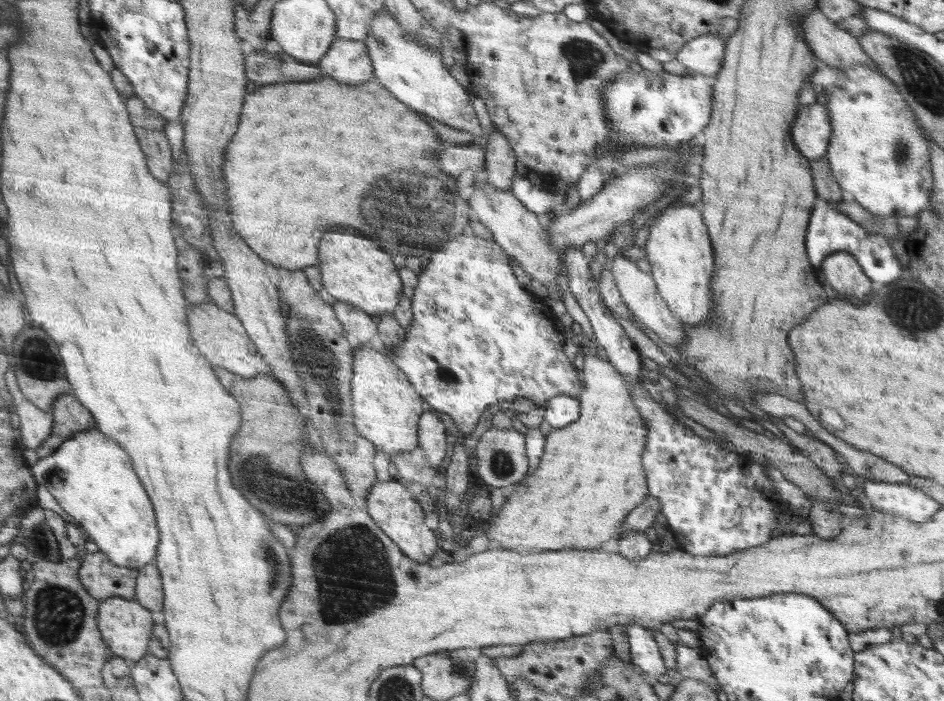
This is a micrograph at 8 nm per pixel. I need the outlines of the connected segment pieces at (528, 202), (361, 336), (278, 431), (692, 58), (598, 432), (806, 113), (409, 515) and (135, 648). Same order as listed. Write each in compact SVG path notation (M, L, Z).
M514 178L510 191L517 195L531 211L541 217L544 217L544 214L554 207L565 208L564 195L555 189L547 190L545 187L534 185L526 178Z
M336 301L334 305L337 310L337 318L349 333L351 344L369 344L376 339L378 325L372 320L371 314L344 301Z
M215 365L214 369L224 386L234 392L236 398L242 398L242 426L234 440L232 458L234 482L242 480L242 494L254 498L254 506L276 523L304 526L323 520L331 510L330 503L324 493L306 478L301 467L302 454L304 450L308 452L313 441L310 420L304 410L292 404L285 385L272 374L260 373L244 378L220 365Z
M702 35L674 55L686 72L702 74L712 80L724 63L726 42L717 35Z
M584 346L584 383L583 393L578 396L580 402L580 417L574 422L568 424L564 428L553 429L545 436L544 454L541 456L540 464L534 472L530 472L524 480L518 482L518 486L507 489L506 502L502 504L502 510L499 515L494 517L491 512L491 517L486 520L490 523L490 529L487 530L487 536L491 539L491 548L504 548L506 550L520 551L522 553L540 553L541 551L558 551L558 550L572 550L571 547L577 547L576 550L592 550L601 547L609 546L610 543L616 543L622 534L622 524L628 520L628 516L633 513L636 506L648 496L648 489L646 488L646 471L644 467L644 452L645 446L649 440L649 429L646 426L644 416L640 414L637 405L634 402L630 384L626 382L625 375L621 373L608 360L604 360L602 356L591 346Z
M820 104L804 105L793 122L792 137L797 149L811 162L825 156L833 134L828 108Z
M392 478L388 482L377 481L370 489L369 496L361 503L372 516L374 523L405 552L405 555L416 559L418 563L428 563L438 546L434 532L424 524L424 512L414 497L402 484L398 484L398 480Z
M114 597L101 602L99 621L104 638L118 657L139 661L151 653L150 644L158 623L154 620L154 611L150 607L137 600Z

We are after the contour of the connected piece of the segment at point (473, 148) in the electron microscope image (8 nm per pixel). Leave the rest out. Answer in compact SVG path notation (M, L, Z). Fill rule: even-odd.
M479 139L469 144L445 144L438 146L438 164L442 171L456 179L464 170L474 171L477 177L478 171L485 173L485 154L480 148Z

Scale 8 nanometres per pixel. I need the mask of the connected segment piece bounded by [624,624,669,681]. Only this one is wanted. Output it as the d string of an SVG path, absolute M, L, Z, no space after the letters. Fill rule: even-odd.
M626 624L625 632L630 643L630 655L633 665L639 666L648 676L658 680L666 678L664 658L660 655L653 634L646 627L638 624Z

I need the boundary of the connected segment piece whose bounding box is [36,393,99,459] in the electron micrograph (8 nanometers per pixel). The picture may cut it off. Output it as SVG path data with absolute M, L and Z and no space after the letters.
M75 393L64 394L54 403L51 411L55 418L54 430L36 451L41 459L56 454L78 433L98 428L97 418L89 407L80 402Z

